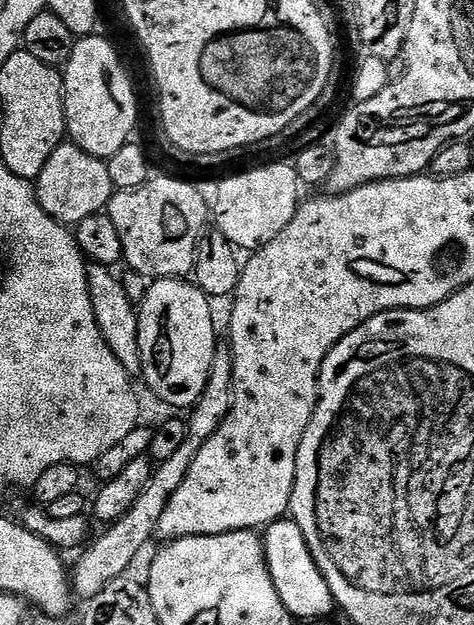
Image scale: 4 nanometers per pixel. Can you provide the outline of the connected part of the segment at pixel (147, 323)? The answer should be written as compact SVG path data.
M164 277L155 280L151 284L150 290L146 292L146 297L142 301L142 304L137 306L138 322L140 323L140 355L142 356L142 371L140 374L141 380L146 380L146 385L163 401L166 405L171 405L174 411L189 410L200 399L200 395L204 391L204 387L208 383L208 375L210 374L210 368L212 367L212 359L214 358L214 351L216 348L216 342L214 342L214 313L210 310L212 305L211 298L207 297L197 285L191 283L186 279L179 279L177 277Z

